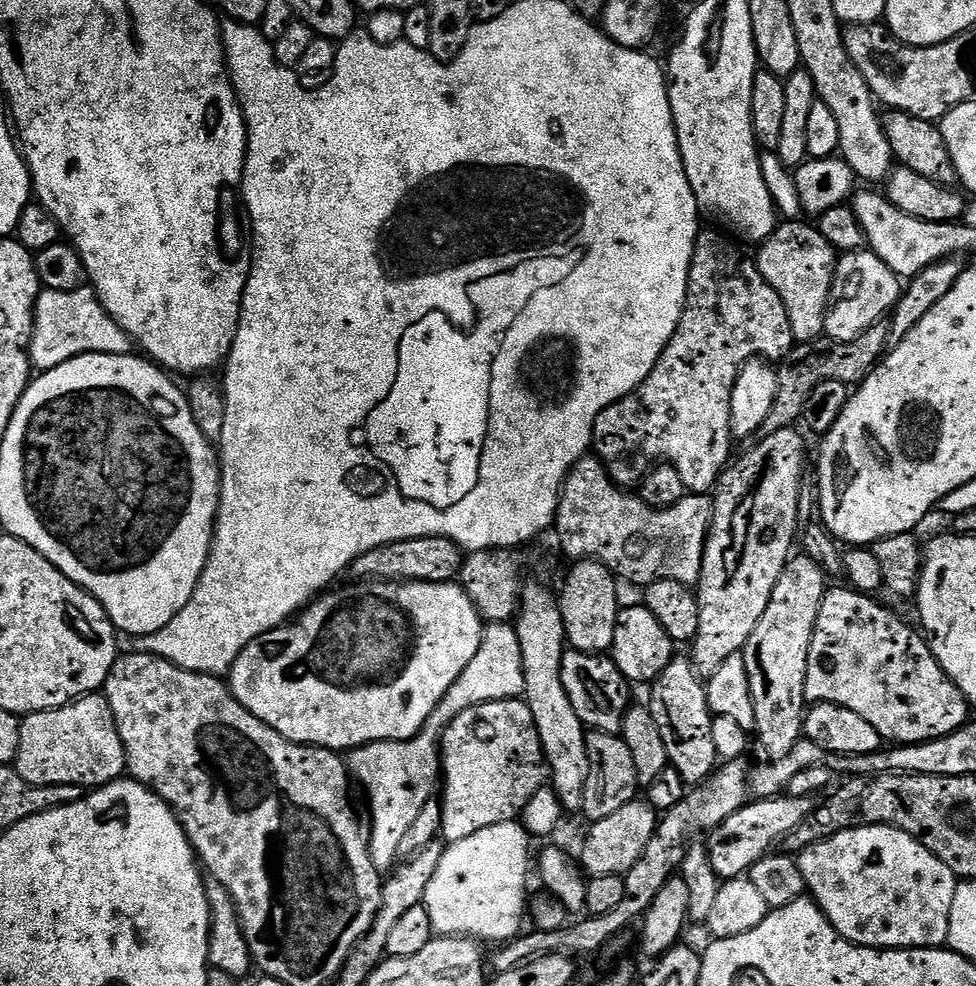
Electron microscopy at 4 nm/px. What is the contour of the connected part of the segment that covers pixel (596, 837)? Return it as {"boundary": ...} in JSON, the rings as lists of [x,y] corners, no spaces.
{"boundary":[[[637,798],[630,801],[622,810],[610,814],[610,818],[602,818],[591,825],[588,841],[578,855],[578,863],[589,877],[625,876],[632,869],[634,862],[642,858],[646,846],[650,846],[650,838],[654,838],[658,823],[658,813],[651,804]]]}

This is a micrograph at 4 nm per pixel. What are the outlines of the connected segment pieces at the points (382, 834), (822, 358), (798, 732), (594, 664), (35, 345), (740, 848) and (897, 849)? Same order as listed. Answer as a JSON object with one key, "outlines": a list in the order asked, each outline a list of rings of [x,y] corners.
{"outlines":[[[[506,622],[489,623],[484,630],[482,642],[478,653],[466,670],[459,675],[459,678],[450,690],[442,698],[442,702],[431,711],[430,717],[426,718],[423,729],[417,736],[412,736],[408,740],[376,740],[372,744],[364,744],[360,748],[353,748],[347,753],[346,763],[351,775],[360,779],[360,784],[372,795],[372,824],[370,820],[370,839],[372,841],[372,861],[381,874],[388,874],[397,867],[398,857],[396,851],[398,846],[402,846],[402,837],[406,830],[410,830],[414,818],[418,818],[418,813],[422,811],[422,806],[426,806],[428,800],[433,799],[432,787],[437,787],[438,773],[442,768],[440,758],[439,742],[443,732],[448,728],[451,721],[469,709],[470,706],[482,705],[490,701],[502,701],[517,699],[524,693],[525,672],[522,662],[521,643],[518,642],[516,629]]],[[[884,322],[867,328],[862,335],[850,342],[838,344],[834,340],[821,338],[805,344],[797,343],[792,351],[779,361],[776,374],[778,394],[774,394],[774,406],[770,406],[770,414],[762,429],[763,435],[769,436],[783,428],[793,427],[803,417],[810,394],[814,394],[814,390],[822,382],[837,380],[849,386],[859,385],[885,355],[887,344],[888,324]]],[[[803,554],[793,555],[778,578],[778,586],[774,586],[774,594],[770,594],[766,614],[762,614],[758,626],[754,626],[754,634],[750,634],[750,642],[746,642],[742,653],[754,702],[754,736],[760,739],[760,748],[769,761],[786,758],[802,739],[808,655],[818,610],[824,601],[824,580],[826,574],[818,562]]],[[[565,651],[562,658],[562,686],[566,686],[566,694],[570,698],[570,706],[574,706],[574,714],[584,724],[585,729],[598,732],[619,733],[624,727],[624,715],[628,713],[630,701],[628,701],[629,681],[618,670],[618,666],[607,655],[594,652]]],[[[85,286],[69,292],[41,291],[40,297],[36,300],[36,321],[32,327],[32,341],[28,347],[28,353],[32,355],[33,369],[48,372],[54,366],[62,366],[62,362],[70,358],[78,358],[91,352],[126,356],[133,348],[134,341],[102,306],[102,302],[96,297],[95,288]]],[[[781,794],[778,796],[766,796],[763,798],[753,799],[751,802],[742,805],[735,814],[730,818],[726,818],[726,822],[722,822],[717,828],[711,829],[712,844],[707,845],[708,857],[712,863],[712,868],[721,881],[739,880],[747,877],[751,873],[752,868],[762,857],[769,855],[773,850],[787,841],[790,834],[794,834],[794,830],[798,830],[798,826],[802,826],[802,822],[806,822],[808,815],[816,809],[817,801],[811,796],[790,796]]],[[[887,824],[878,826],[866,826],[846,830],[842,834],[834,834],[828,840],[818,842],[814,846],[805,848],[799,853],[798,863],[802,870],[805,889],[810,893],[811,899],[816,901],[817,906],[823,910],[824,917],[834,926],[839,936],[844,936],[852,944],[858,944],[861,948],[879,948],[891,950],[893,948],[938,948],[948,943],[948,931],[950,930],[950,906],[954,906],[954,894],[958,878],[926,846],[922,846],[913,836],[906,834],[897,828],[889,828]]]]}

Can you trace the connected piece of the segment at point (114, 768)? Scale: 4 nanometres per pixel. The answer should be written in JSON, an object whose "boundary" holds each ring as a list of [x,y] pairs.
{"boundary":[[[102,694],[80,696],[71,704],[45,712],[29,712],[20,725],[22,743],[14,767],[34,786],[76,784],[95,790],[125,775],[126,750],[114,722],[114,710],[110,710],[110,702]]]}

